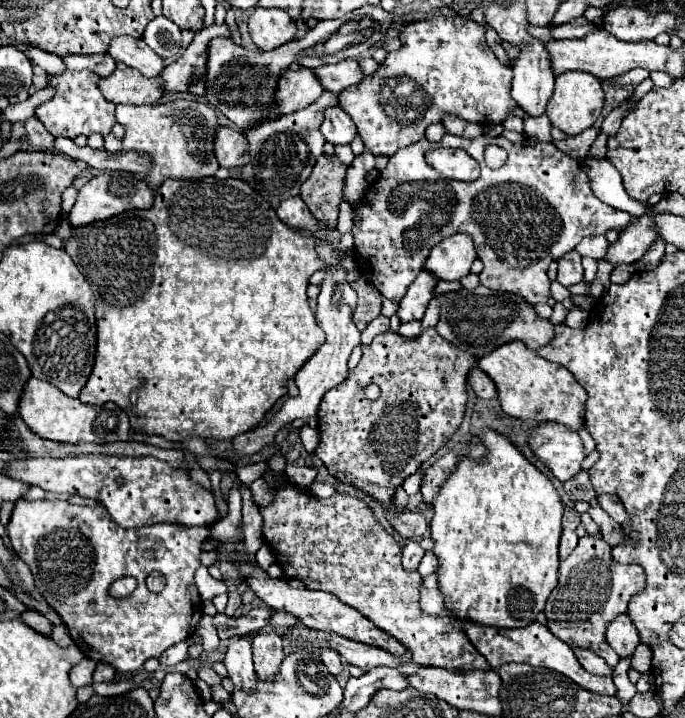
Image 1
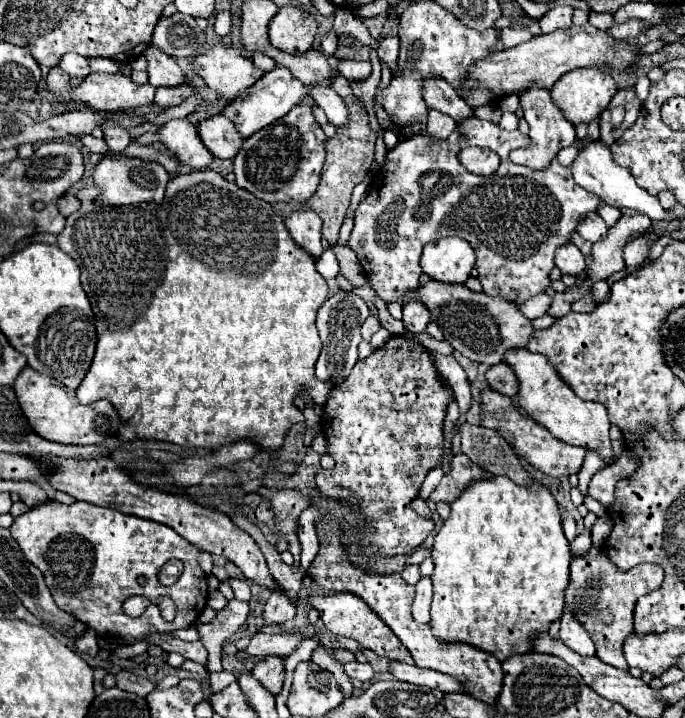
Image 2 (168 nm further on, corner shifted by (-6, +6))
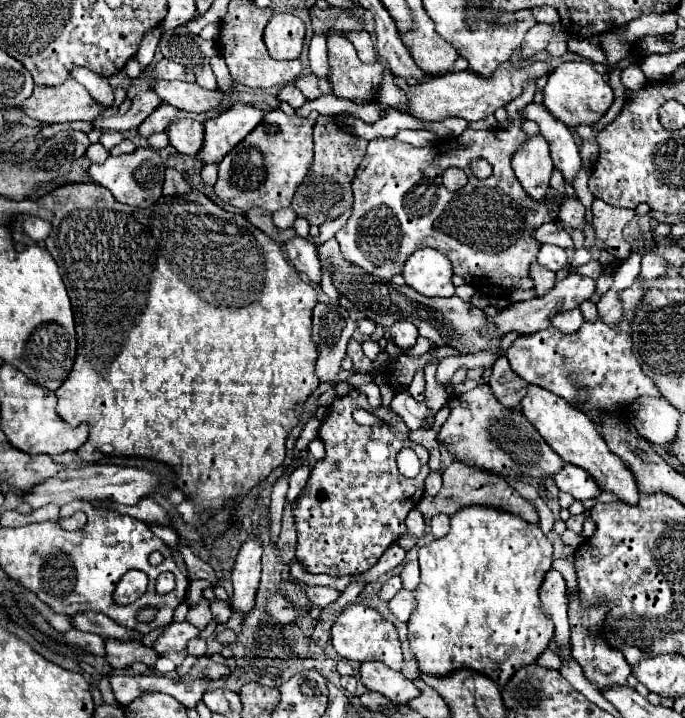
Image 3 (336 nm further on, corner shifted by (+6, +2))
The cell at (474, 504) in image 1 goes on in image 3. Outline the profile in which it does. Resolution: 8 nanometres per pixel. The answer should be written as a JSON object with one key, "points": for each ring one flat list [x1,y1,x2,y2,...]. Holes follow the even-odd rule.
{"points":[[468,505,468,507,458,509,450,517,450,531,448,531,448,535,444,535,442,539,432,539,430,543,422,545,420,551,418,551,418,555,420,555,420,585,414,589,414,595,416,595,416,601,418,601,418,609,412,615,412,619,408,621,408,641,410,641,414,659,418,661,418,667,420,667,422,673,448,675,454,669,468,667,468,669,474,669,478,673,488,675,492,681,498,683,498,687,504,687,504,683,524,663,534,663,536,657,550,645,554,623,540,611,538,591,540,591,540,585,542,585,546,573,552,569,552,543,548,541,548,537,542,533,542,529,536,523,528,523,520,515,512,515,512,513,502,511,502,509,496,509,496,507]]}

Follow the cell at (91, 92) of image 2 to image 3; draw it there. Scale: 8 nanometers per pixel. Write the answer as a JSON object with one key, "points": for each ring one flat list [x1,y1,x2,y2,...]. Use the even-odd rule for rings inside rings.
{"points":[[68,79,58,87,34,85,34,93,22,103,22,109,40,123,66,123,92,121,108,107,98,103,84,85]]}

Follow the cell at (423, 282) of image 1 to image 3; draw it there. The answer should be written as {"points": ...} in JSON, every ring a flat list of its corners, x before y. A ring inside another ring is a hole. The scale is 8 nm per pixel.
{"points":[[396,321,392,327,390,327,390,335,392,335,392,341,400,347,400,349,408,349,416,343,418,339,418,331,416,331,416,325,412,325,410,321]]}

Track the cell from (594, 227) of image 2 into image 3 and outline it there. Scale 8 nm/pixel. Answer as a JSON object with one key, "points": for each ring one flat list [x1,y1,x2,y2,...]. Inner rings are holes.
{"points":[[568,197,568,203,564,203,564,207,560,207,560,211,558,211,558,219,570,229,582,231,584,223,586,223,586,209,578,199]]}

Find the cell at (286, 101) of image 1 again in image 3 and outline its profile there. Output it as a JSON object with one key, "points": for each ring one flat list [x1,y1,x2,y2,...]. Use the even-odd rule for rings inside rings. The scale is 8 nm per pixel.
{"points":[[240,101,230,105,226,111,204,123,204,151,200,151,198,159,202,163,220,163,220,159,236,143,240,143,262,119,264,111,254,105]]}

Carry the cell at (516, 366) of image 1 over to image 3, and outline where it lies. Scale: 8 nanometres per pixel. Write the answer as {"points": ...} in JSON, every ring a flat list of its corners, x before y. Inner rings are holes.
{"points":[[528,385,526,387,526,395,522,399,522,413,524,417,538,429,538,433,544,437,544,441,566,461,572,465,582,467,584,471,588,471,598,483,600,487,606,491,612,491,618,495,618,499,626,501,626,503,636,503,638,501,638,487,634,483,634,475,632,471,628,471,620,459,606,447,606,441,598,435,596,425,592,423,592,419,588,419,588,415,584,415,580,409,572,407,568,401,564,401,562,397,536,387,536,385]]}

